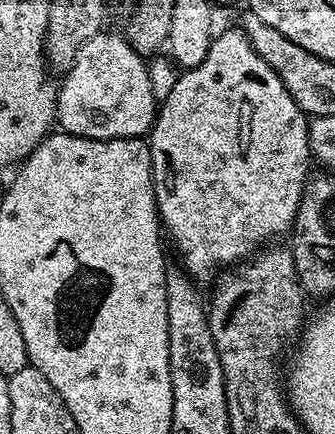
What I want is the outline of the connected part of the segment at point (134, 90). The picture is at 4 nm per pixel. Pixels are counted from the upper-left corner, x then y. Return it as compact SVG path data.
M102 30L84 44L72 65L59 83L56 110L59 127L67 134L88 139L124 139L147 135L158 113L158 100L154 98L152 80L144 64L143 55L137 53L123 35L108 34Z

